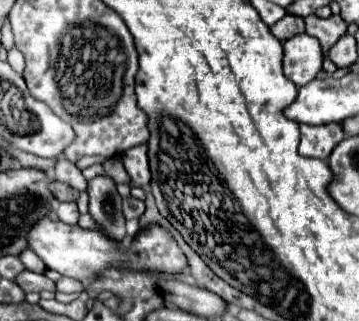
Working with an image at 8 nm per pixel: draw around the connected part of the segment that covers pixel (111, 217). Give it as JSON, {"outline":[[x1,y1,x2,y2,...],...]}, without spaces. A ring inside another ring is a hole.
{"outline":[[96,175,88,181,90,215,118,241,126,239,126,219,122,215,122,197,116,191,116,181,108,175]]}

